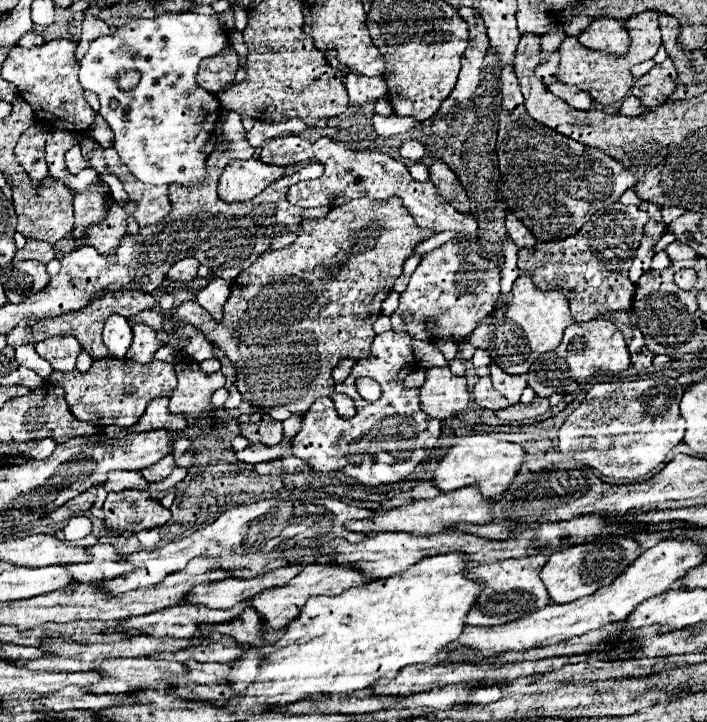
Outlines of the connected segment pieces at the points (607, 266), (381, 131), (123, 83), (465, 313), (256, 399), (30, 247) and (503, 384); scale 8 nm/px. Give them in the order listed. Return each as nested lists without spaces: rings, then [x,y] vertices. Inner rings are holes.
[[[615,202],[605,212],[595,214],[593,224],[585,224],[579,234],[571,238],[537,242],[533,248],[519,248],[517,266],[519,270],[531,272],[535,284],[543,290],[551,286],[571,288],[571,316],[577,322],[587,322],[607,312],[629,310],[635,290],[629,280],[629,268],[647,220],[649,214],[641,206],[623,206],[621,202]]]
[[[373,114],[371,124],[373,124],[375,134],[385,136],[385,138],[387,136],[395,136],[395,134],[403,134],[407,130],[413,130],[413,126],[419,126],[417,120],[413,120],[413,118],[399,118],[395,114],[391,114],[391,116]]]
[[[127,70],[127,72],[119,72],[119,90],[129,90],[135,88],[135,84],[139,84],[139,72],[135,70]]]
[[[451,240],[425,254],[417,270],[411,274],[409,286],[401,294],[397,310],[391,314],[393,330],[407,332],[417,340],[443,338],[461,342],[493,312],[499,296],[499,280],[501,270],[491,260],[479,254],[479,246],[475,244],[475,240],[467,240],[465,250],[459,250],[459,246]],[[403,312],[411,312],[413,322],[403,322]]]
[[[359,198],[359,200],[351,200],[343,206],[337,206],[331,210],[331,214],[327,218],[321,218],[321,220],[303,220],[301,224],[301,232],[299,232],[299,238],[283,248],[283,250],[275,250],[275,252],[267,252],[263,256],[259,256],[257,262],[253,262],[249,268],[245,268],[237,280],[231,284],[231,296],[225,304],[225,310],[223,310],[223,320],[221,322],[213,322],[213,318],[197,304],[197,302],[185,302],[181,304],[169,318],[171,320],[177,320],[177,322],[189,322],[193,326],[197,326],[205,338],[215,344],[219,350],[223,350],[227,354],[227,358],[235,364],[235,370],[237,370],[237,388],[243,396],[243,400],[247,400],[249,404],[253,404],[255,408],[275,408],[275,406],[285,406],[289,412],[293,414],[305,414],[311,404],[321,398],[321,396],[333,396],[333,368],[339,364],[341,358],[353,358],[353,360],[361,360],[361,358],[367,358],[369,352],[371,352],[371,342],[375,338],[375,332],[373,332],[373,322],[379,318],[381,314],[381,302],[387,298],[387,294],[393,290],[393,284],[395,280],[401,276],[401,270],[403,270],[403,262],[413,254],[415,246],[421,244],[423,240],[431,238],[435,232],[430,229],[419,228],[415,224],[415,220],[411,218],[411,214],[407,212],[407,208],[403,206],[403,202],[399,198],[391,198],[387,202],[377,202],[377,200],[369,200],[369,198]]]
[[[27,238],[27,244],[25,244],[21,250],[15,252],[13,264],[21,262],[21,260],[39,260],[39,262],[47,264],[47,262],[53,258],[51,254],[55,254],[55,248],[53,248],[51,244],[41,242],[41,240],[31,240],[31,238]]]
[[[489,364],[489,370],[491,370],[491,380],[493,380],[493,388],[499,390],[507,400],[509,404],[515,404],[519,402],[521,398],[521,392],[527,388],[527,380],[525,376],[511,376],[507,372],[503,372],[497,364]]]

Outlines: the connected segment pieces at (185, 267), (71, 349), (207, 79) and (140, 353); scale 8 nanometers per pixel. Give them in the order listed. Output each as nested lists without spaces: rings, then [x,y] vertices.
[[[189,256],[171,268],[167,278],[173,282],[191,282],[197,278],[197,270],[199,270],[199,260]]]
[[[55,336],[35,344],[35,350],[53,366],[53,370],[71,372],[75,368],[75,360],[81,352],[81,346],[73,336]]]
[[[227,44],[221,54],[205,58],[201,62],[197,72],[197,84],[211,94],[219,94],[233,84],[237,66],[239,66],[239,56],[231,48],[231,44]]]
[[[147,324],[133,326],[133,344],[127,352],[129,360],[135,360],[139,364],[147,364],[153,360],[153,354],[161,346],[161,340],[155,336],[155,330]]]

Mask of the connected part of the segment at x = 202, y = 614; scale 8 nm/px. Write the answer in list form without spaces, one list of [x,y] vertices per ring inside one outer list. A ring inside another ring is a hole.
[[[241,602],[233,608],[227,608],[227,610],[213,610],[213,608],[207,608],[207,606],[189,606],[189,604],[177,604],[175,608],[163,608],[163,610],[157,610],[157,612],[151,612],[151,614],[143,614],[143,616],[135,616],[135,618],[127,618],[123,620],[117,628],[113,628],[111,632],[125,632],[129,636],[139,636],[139,634],[147,634],[147,636],[155,636],[155,638],[161,638],[161,636],[173,636],[173,638],[193,638],[197,636],[197,624],[205,622],[205,624],[221,624],[221,622],[229,622],[233,618],[237,618],[243,608],[247,608],[249,602]]]

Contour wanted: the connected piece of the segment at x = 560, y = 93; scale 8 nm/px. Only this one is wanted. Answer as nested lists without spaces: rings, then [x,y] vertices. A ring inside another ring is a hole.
[[[553,82],[547,86],[549,92],[553,92],[557,98],[561,98],[563,102],[567,102],[571,108],[575,110],[589,110],[593,100],[587,92],[575,88],[575,86],[569,86],[569,84],[563,84],[563,82]]]

